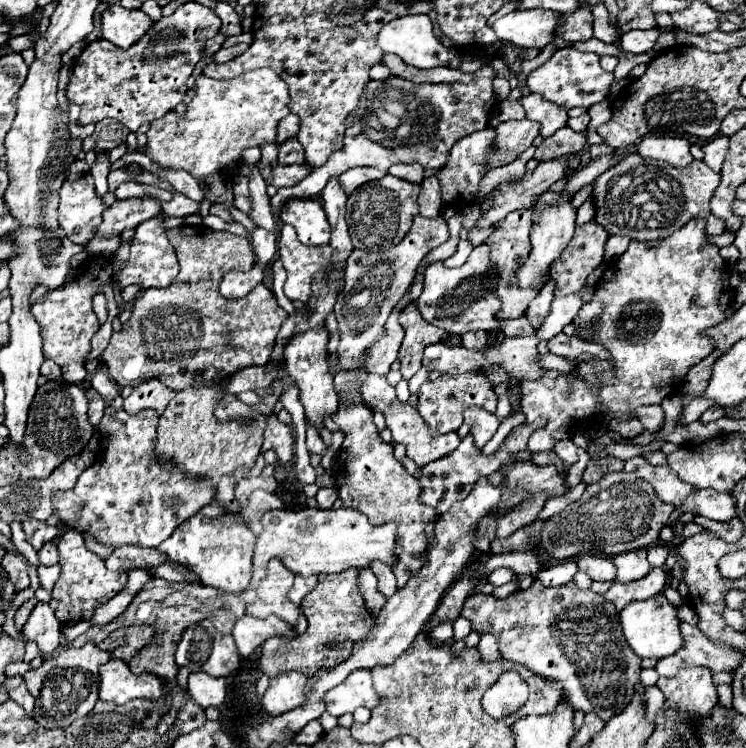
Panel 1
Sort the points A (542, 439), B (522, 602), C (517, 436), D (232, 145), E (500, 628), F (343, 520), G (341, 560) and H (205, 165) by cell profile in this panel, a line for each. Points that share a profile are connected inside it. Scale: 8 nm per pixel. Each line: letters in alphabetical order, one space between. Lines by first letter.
A
B E
C
D H
F G

